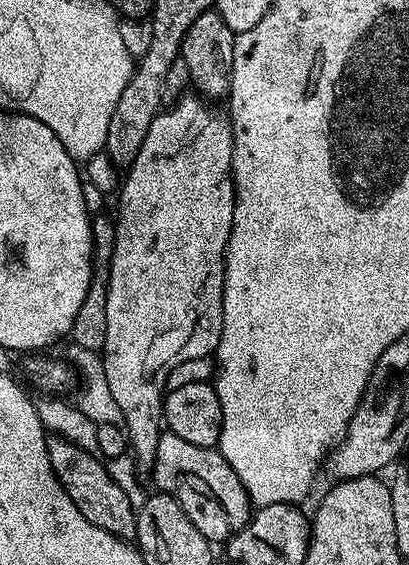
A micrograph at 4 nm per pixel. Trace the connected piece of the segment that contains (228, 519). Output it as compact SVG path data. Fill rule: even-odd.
M166 430L158 440L156 458L152 465L152 473L157 491L174 496L176 502L192 518L192 526L204 534L211 542L231 540L239 532L252 515L250 496L244 490L240 478L236 478L236 470L228 466L228 462L217 447L205 448L192 446L192 442L184 442L175 432Z

